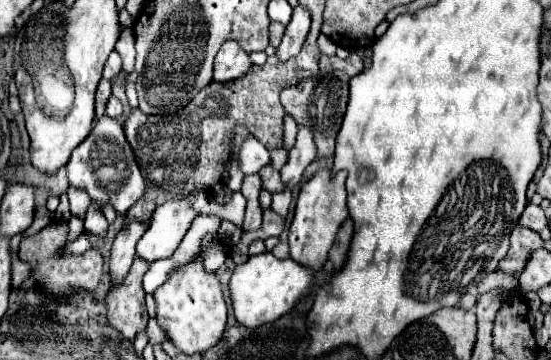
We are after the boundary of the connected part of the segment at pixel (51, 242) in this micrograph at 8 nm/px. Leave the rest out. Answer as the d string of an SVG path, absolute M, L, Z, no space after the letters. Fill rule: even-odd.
M52 221L36 235L24 237L20 241L20 251L18 251L18 257L34 267L32 277L36 277L36 281L56 297L66 295L72 289L94 291L102 275L102 255L98 251L86 251L82 255L68 255L68 257L60 255L66 245L66 235L68 235L68 225L64 221Z

